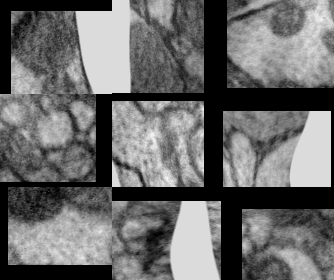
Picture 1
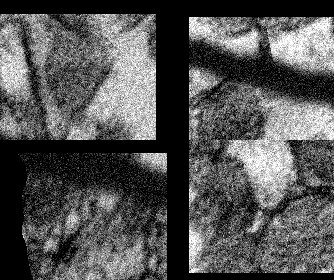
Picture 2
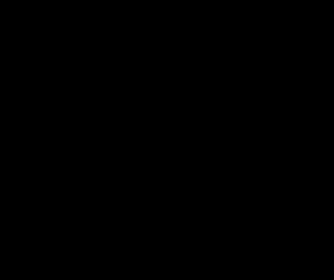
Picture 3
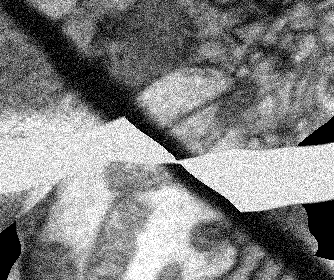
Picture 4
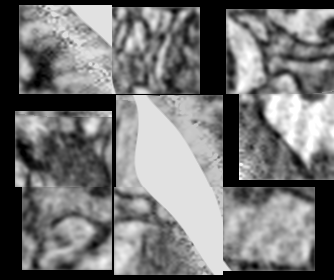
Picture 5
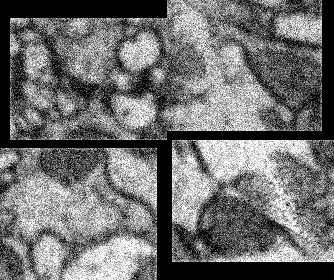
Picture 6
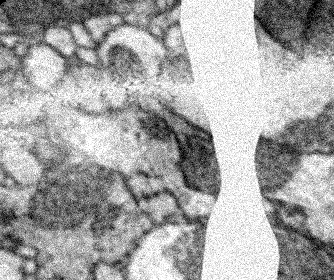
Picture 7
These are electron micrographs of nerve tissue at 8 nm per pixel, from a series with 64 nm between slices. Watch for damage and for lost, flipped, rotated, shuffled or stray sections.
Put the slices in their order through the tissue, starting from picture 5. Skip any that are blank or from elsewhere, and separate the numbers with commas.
5, 4, 1, 7, 2, 6

